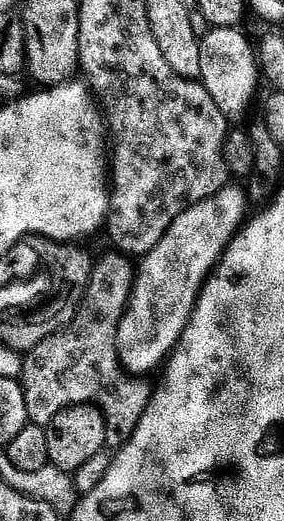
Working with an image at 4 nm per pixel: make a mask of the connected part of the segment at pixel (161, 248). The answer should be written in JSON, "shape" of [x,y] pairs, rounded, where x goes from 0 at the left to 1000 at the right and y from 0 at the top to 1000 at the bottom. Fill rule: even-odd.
{"shape":[[[796,359],[768,372],[655,401],[609,426],[599,441],[585,441],[570,464],[556,464],[556,472],[542,472],[542,480],[528,480],[518,491],[489,501],[479,545],[465,553],[465,578],[451,583],[430,624],[430,697],[447,716],[468,724],[518,724],[620,674],[648,635],[658,633],[680,603],[708,582],[704,559],[711,562],[722,559],[725,539],[746,524],[757,524],[803,468],[835,459],[873,403],[880,405],[880,390],[863,363]]]}

